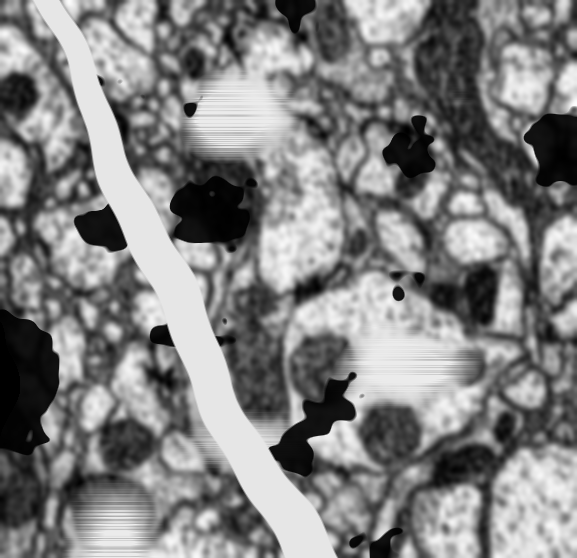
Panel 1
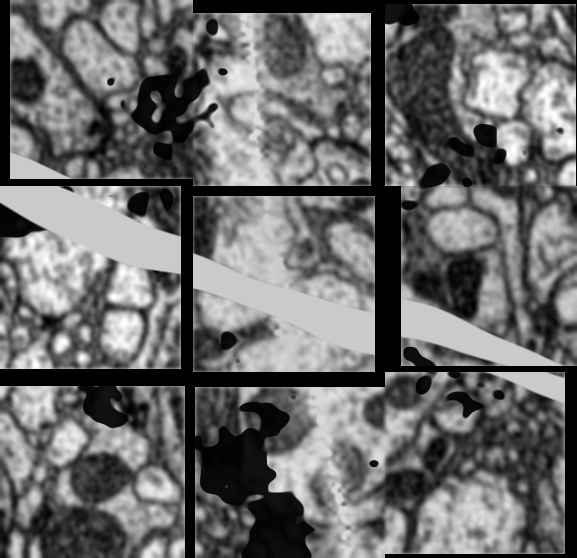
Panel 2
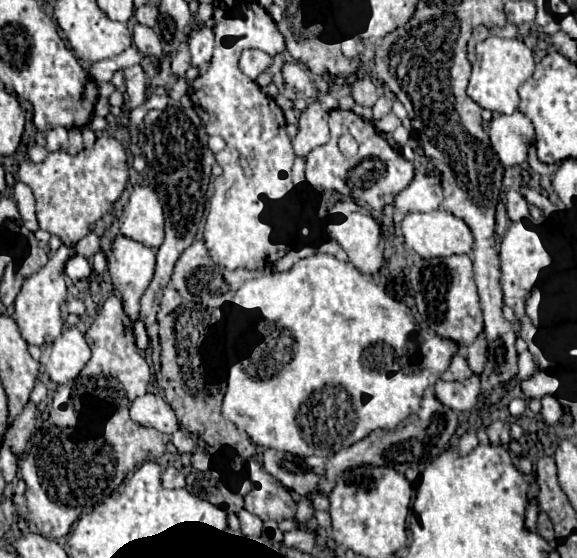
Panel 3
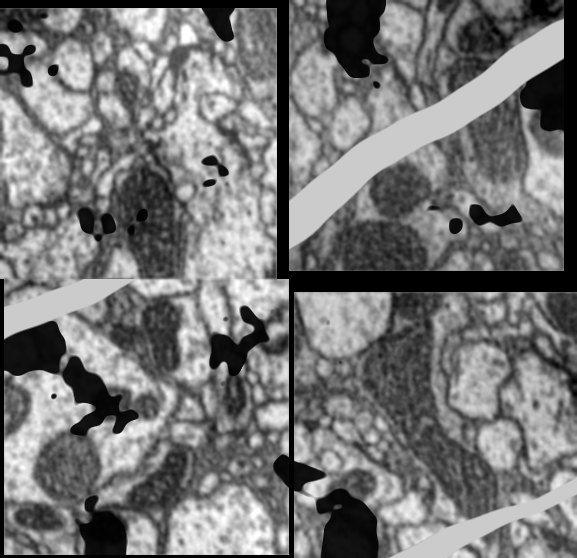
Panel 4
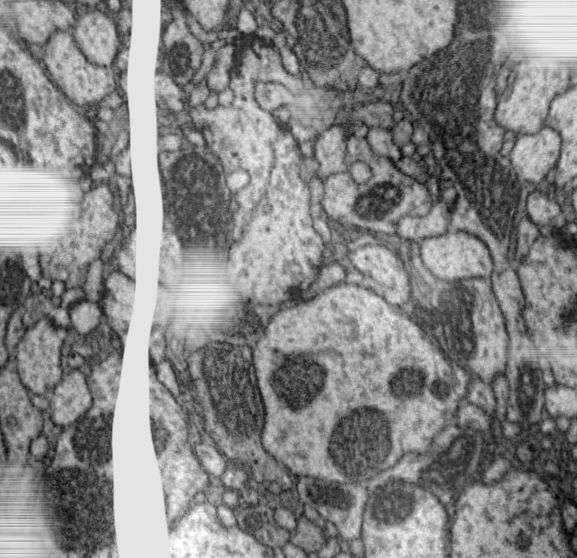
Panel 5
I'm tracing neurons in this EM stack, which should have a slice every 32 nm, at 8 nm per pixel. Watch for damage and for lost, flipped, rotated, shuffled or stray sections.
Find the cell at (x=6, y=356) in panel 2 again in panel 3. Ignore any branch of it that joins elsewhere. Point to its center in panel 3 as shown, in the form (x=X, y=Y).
(x=11, y=285)

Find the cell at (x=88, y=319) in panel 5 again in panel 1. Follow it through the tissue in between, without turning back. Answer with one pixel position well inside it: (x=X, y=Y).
(x=92, y=316)

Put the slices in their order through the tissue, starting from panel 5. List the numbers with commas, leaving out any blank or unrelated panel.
5, 4, 3, 2, 1

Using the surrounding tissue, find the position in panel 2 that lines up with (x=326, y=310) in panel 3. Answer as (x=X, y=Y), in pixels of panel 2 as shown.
(x=316, y=360)

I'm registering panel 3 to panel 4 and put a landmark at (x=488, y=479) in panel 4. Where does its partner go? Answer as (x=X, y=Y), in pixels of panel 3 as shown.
(x=497, y=168)

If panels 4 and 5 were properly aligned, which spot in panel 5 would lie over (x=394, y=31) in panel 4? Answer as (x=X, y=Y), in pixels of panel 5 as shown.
(x=123, y=308)

